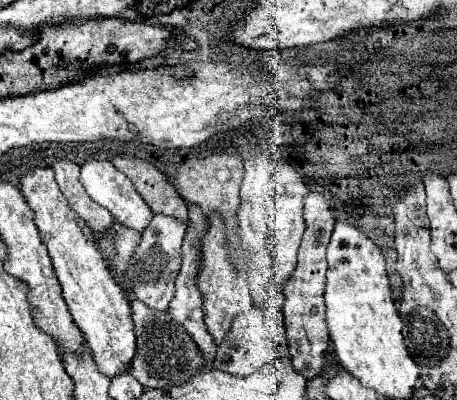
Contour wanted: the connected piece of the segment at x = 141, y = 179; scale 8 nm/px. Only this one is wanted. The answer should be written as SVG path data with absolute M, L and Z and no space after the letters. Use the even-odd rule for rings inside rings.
M113 158L111 160L119 172L123 172L141 198L147 202L153 214L167 214L189 226L189 216L187 216L187 206L183 198L177 194L173 184L169 184L167 176L161 174L153 164L139 160L139 158Z

